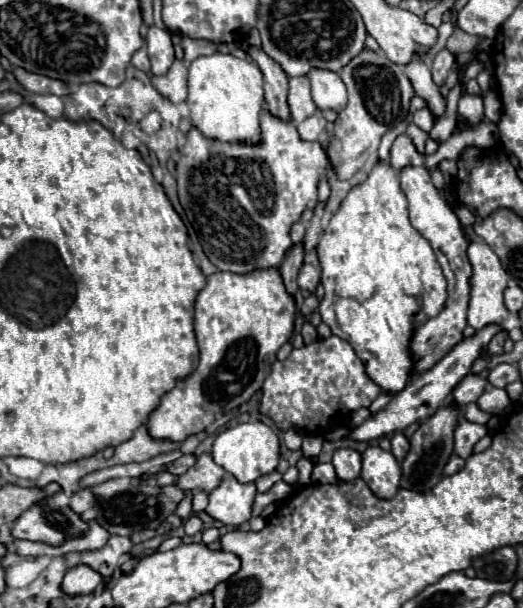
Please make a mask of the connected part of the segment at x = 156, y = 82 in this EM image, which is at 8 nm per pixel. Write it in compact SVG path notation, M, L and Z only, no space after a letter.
M176 59L166 75L152 77L154 89L158 89L158 93L162 93L174 105L186 101L186 81L188 81L188 67L182 59Z

